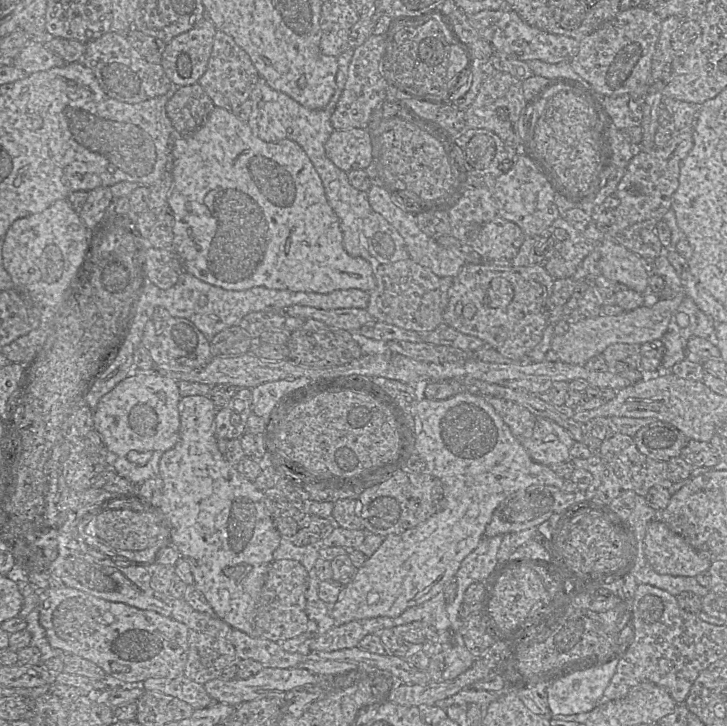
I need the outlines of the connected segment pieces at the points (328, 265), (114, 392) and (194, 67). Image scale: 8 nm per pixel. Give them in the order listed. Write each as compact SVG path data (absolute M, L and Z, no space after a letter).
M214 107L214 109L208 114L208 116L200 123L200 125L193 130L189 134L181 134L179 138L176 138L174 135L174 142L171 143L171 147L169 150L169 174L172 178L172 188L169 193L166 207L168 207L173 215L173 225L171 228L172 233L172 246L171 250L174 255L178 259L182 271L194 279L212 287L215 289L219 289L222 291L248 291L253 289L260 290L271 290L271 291L279 291L279 292L293 292L300 294L327 294L333 293L336 291L363 291L363 292L371 292L375 285L375 277L376 277L376 265L370 260L364 260L362 258L358 258L352 254L350 254L344 247L343 243L343 235L342 231L337 219L337 216L331 207L324 184L317 173L315 167L313 166L308 154L303 149L301 145L292 140L279 140L274 142L266 142L258 139L249 128L247 121L241 120L238 118L233 111L224 110L223 108Z
M131 373L107 393L93 412L93 431L107 446L111 470L135 486L156 478L158 462L178 441L179 402L177 381L149 373Z
M200 22L168 41L162 65L173 83L179 86L199 84L206 72L218 31L214 23Z

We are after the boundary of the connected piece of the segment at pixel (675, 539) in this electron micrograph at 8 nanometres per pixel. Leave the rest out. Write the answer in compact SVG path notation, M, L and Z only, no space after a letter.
M660 520L648 529L646 536L647 566L662 575L697 578L709 570L710 562Z

